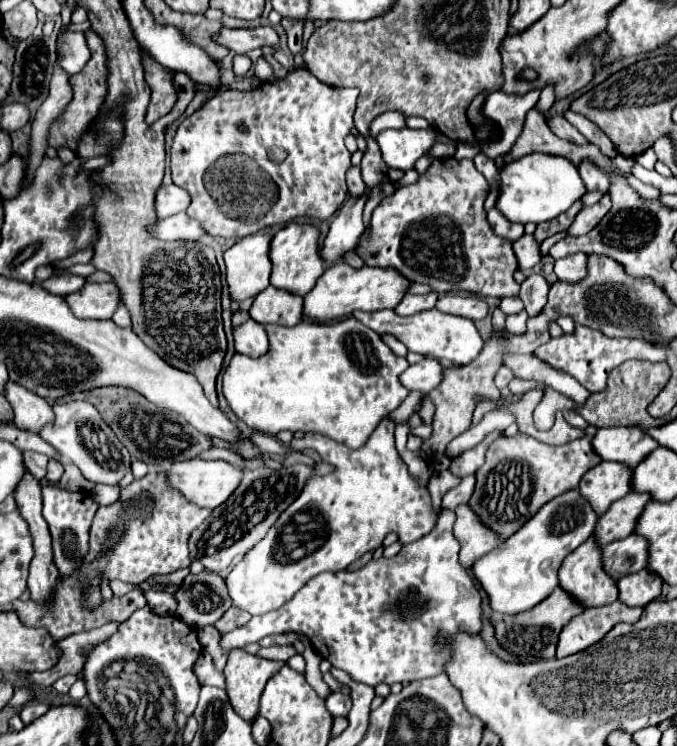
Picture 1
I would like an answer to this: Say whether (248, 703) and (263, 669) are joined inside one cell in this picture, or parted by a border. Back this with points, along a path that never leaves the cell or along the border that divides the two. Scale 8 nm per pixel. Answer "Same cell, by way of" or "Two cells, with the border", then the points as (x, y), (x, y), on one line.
Same cell, by way of (254, 682)

